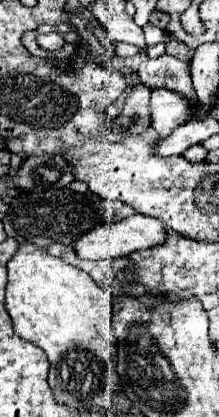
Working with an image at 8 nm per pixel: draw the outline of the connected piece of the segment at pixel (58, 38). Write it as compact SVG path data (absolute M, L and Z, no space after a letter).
M44 33L44 35L38 35L38 45L42 49L48 49L48 51L56 51L64 45L64 39L60 33Z

